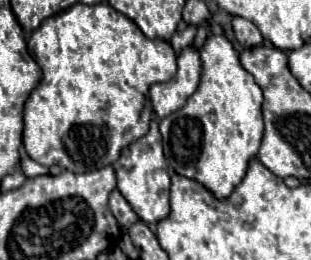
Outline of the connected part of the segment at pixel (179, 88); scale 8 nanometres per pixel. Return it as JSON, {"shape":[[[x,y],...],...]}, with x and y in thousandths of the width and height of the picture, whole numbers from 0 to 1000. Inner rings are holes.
{"shape":[[[595,185],[582,215],[569,223],[569,285],[543,315],[492,323],[479,338],[479,385],[492,408],[492,431],[511,454],[537,454],[563,423],[576,423],[601,377],[627,354],[646,292],[646,246],[640,246],[640,200],[621,185]]]}

